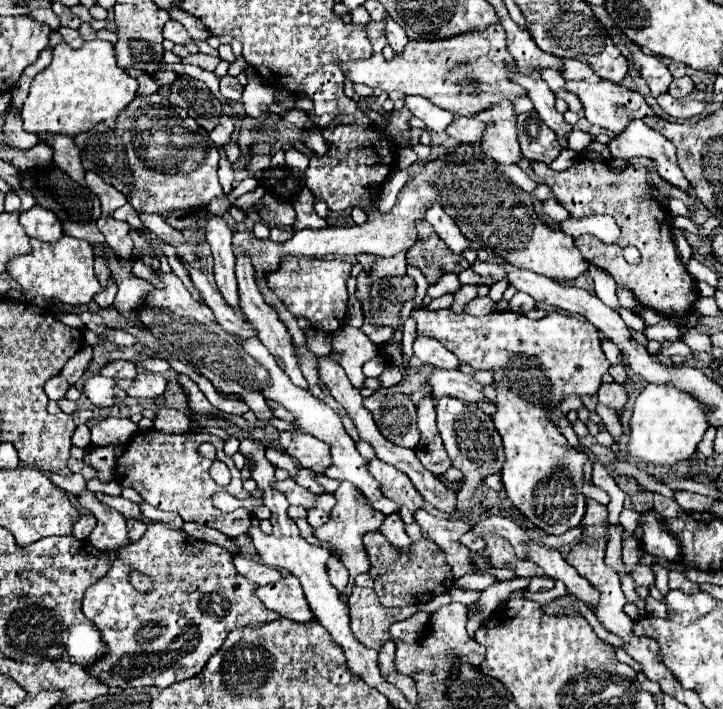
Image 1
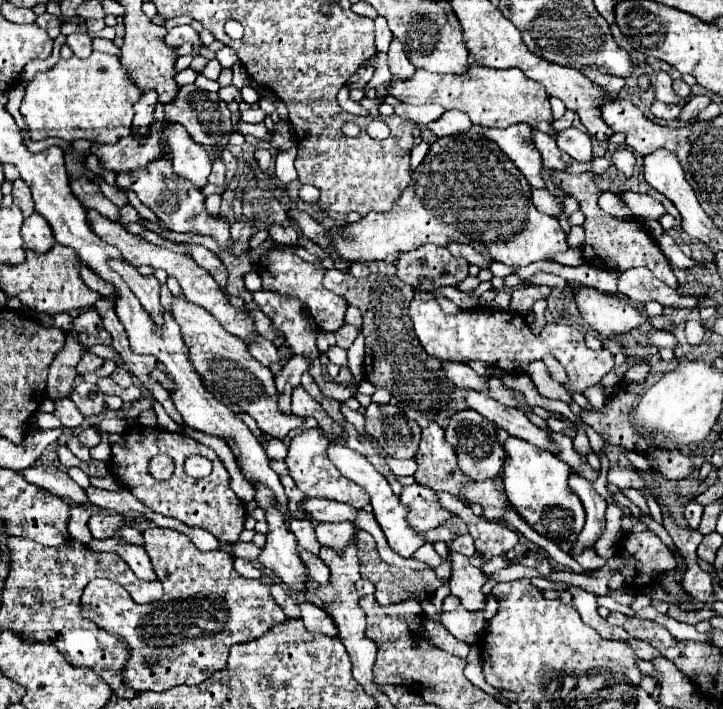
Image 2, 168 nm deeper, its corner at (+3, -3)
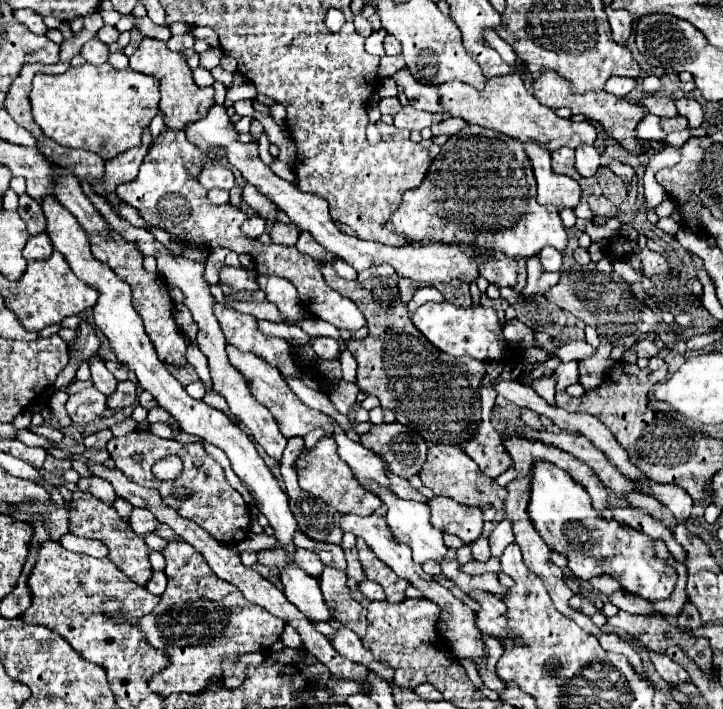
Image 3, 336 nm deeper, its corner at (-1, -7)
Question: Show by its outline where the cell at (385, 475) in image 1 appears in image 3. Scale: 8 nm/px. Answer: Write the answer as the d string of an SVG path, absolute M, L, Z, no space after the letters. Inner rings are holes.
M432 497L426 501L430 507L430 521L442 533L460 537L466 545L476 541L482 531L482 511L478 507L464 507L448 497Z

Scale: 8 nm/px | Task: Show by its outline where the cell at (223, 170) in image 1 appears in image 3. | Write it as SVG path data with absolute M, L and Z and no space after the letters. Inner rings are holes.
M214 165L204 169L204 175L200 175L200 183L206 189L232 189L234 187L234 175L224 165Z

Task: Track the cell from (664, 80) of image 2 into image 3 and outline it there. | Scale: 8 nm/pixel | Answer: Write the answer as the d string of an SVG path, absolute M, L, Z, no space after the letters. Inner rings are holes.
M688 97L676 99L676 107L678 107L678 113L688 119L688 123L690 123L692 129L694 127L700 127L704 113L702 113L702 107L698 105L696 99L688 99Z

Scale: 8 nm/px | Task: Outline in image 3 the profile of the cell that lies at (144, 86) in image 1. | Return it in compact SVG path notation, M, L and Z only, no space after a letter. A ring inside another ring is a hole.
M144 127L144 135L142 135L142 145L140 147L134 147L134 149L128 149L120 155L116 155L114 159L108 159L106 161L106 175L102 179L102 185L96 185L94 191L104 195L106 191L114 191L116 185L120 183L128 183L132 179L136 179L138 175L138 169L150 149L150 143L152 143L152 133L150 133L150 127Z

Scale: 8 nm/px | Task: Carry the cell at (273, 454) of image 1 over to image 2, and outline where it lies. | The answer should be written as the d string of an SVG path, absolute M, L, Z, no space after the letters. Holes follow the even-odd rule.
M270 439L266 453L270 459L284 459L286 457L286 443L282 439Z

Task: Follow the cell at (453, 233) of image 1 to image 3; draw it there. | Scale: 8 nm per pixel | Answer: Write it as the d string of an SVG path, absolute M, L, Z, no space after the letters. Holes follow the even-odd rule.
M486 259L484 263L478 265L480 275L488 279L490 283L498 287L514 287L516 285L516 275L518 275L518 265L514 259Z

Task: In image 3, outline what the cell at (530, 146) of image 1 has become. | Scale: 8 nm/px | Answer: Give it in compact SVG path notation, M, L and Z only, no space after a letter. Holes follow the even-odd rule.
M560 147L552 153L552 171L560 175L568 175L572 179L580 179L580 173L574 167L574 149Z

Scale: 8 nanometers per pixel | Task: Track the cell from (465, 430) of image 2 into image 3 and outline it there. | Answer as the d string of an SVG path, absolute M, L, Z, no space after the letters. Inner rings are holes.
M480 421L476 435L460 447L470 459L478 463L480 471L490 479L496 479L512 465L512 459L504 447L504 439L494 431L490 421Z

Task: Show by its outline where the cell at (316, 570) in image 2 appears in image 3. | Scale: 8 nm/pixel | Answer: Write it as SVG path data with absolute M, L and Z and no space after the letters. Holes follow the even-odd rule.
M298 549L298 551L296 551L296 561L300 563L300 567L302 567L308 575L312 575L312 577L320 577L320 575L322 575L324 565L320 563L320 559L318 559L312 551Z

